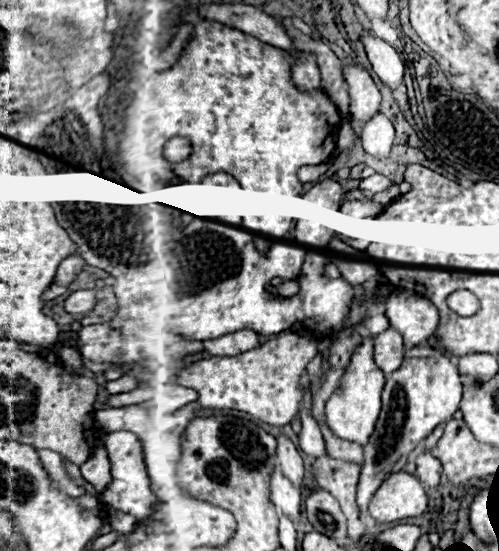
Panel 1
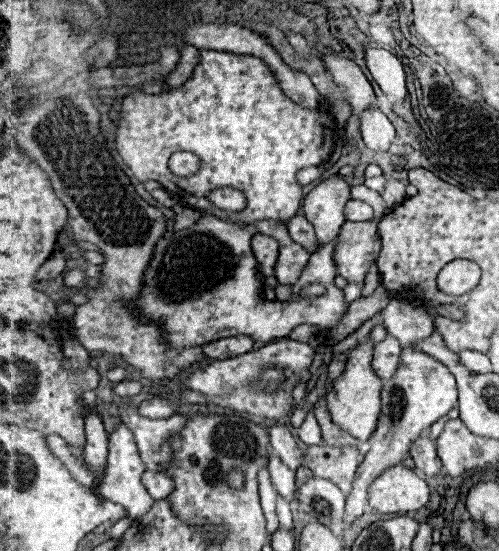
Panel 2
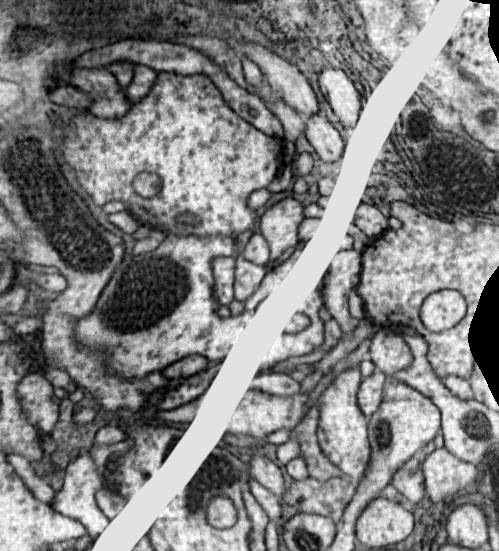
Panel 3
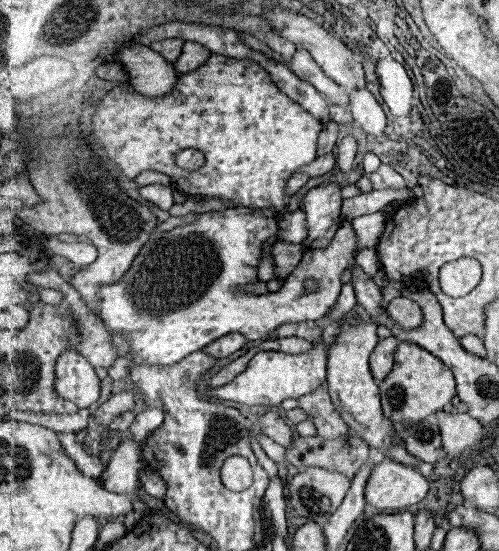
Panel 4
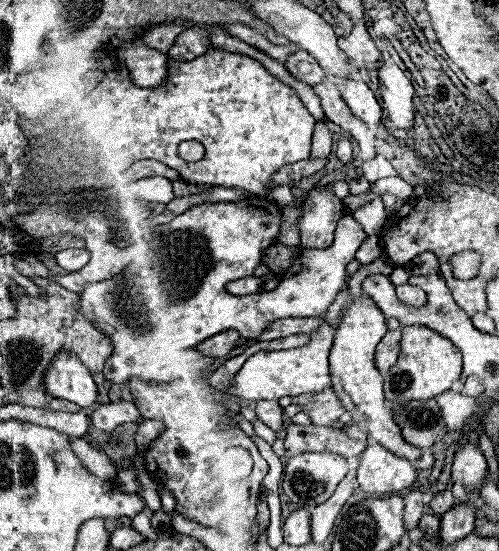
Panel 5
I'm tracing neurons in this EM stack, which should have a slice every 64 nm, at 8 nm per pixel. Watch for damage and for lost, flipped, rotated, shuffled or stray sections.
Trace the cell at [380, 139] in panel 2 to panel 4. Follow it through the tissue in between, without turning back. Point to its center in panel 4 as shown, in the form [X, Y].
[367, 112]

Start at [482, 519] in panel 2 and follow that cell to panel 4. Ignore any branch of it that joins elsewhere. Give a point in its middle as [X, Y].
[481, 487]

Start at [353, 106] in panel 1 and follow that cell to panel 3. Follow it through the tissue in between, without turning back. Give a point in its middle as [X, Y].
[294, 87]

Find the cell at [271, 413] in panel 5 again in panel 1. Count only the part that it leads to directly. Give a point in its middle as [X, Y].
[290, 458]

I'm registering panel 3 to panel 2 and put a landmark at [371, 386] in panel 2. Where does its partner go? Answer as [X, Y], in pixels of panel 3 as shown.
[358, 422]

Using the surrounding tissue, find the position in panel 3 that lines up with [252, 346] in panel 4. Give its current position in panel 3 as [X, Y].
[209, 366]

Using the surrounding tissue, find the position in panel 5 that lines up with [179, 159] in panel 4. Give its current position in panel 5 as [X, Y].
[177, 151]

